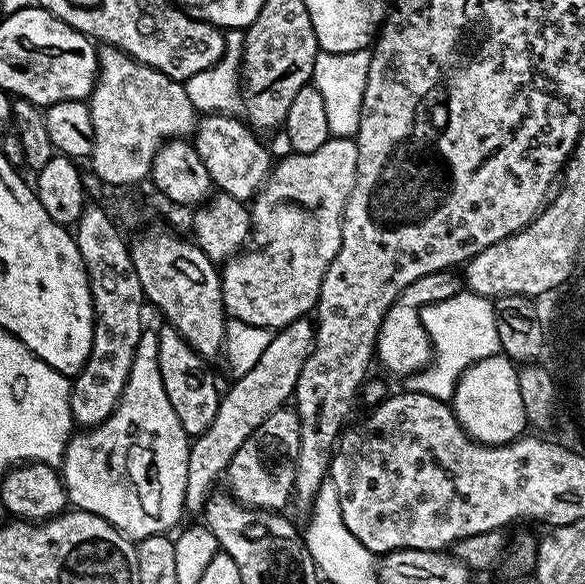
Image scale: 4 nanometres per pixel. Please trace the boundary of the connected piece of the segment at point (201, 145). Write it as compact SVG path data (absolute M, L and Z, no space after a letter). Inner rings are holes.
M207 112L196 121L193 145L197 156L209 171L212 187L220 194L228 194L244 200L254 199L267 175L271 173L273 157L259 143L260 135L246 121L238 122L227 112Z

